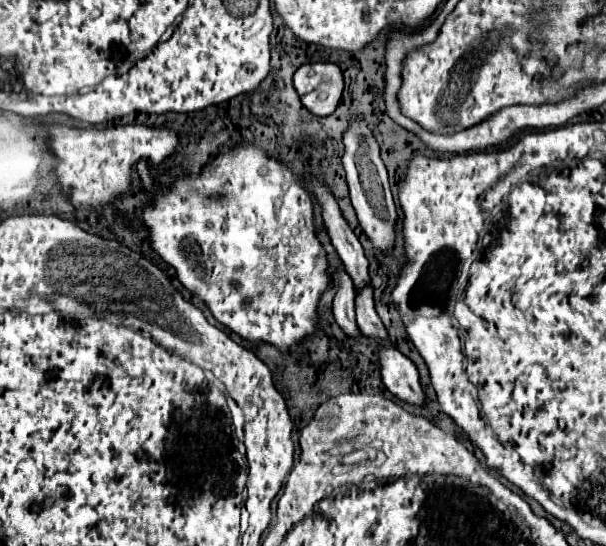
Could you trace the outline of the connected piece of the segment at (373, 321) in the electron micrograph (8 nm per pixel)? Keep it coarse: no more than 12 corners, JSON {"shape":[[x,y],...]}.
{"shape":[[373,287],[355,295],[359,331],[367,337],[387,339],[387,329],[373,307]]}

